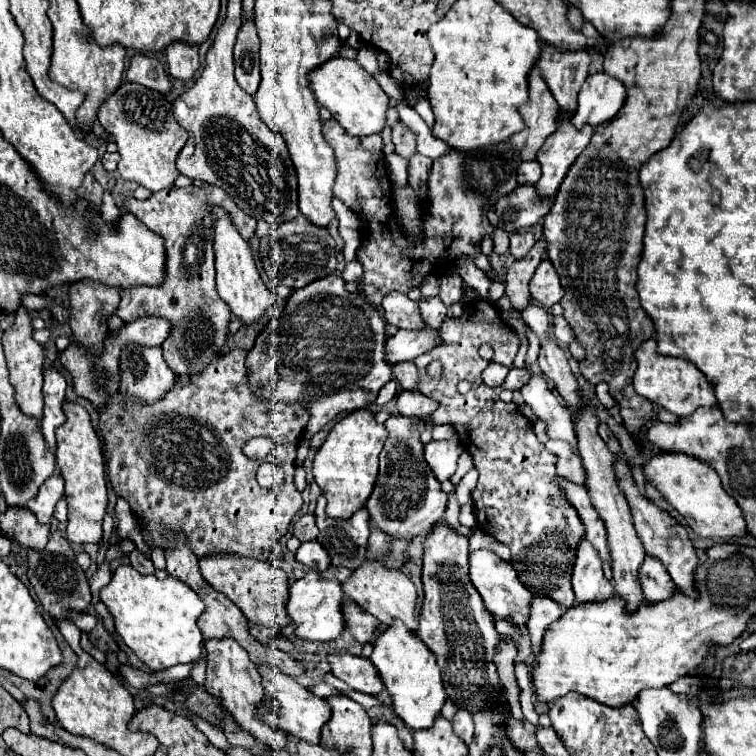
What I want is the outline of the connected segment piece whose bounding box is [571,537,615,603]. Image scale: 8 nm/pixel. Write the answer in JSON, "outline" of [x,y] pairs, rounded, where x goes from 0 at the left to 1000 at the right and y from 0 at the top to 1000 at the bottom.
{"outline":[[[771,710],[763,724],[763,737],[761,737],[761,747],[758,747],[758,766],[755,766],[763,798],[798,795],[798,792],[808,790],[808,784],[813,784],[808,771],[800,766],[795,747],[798,745],[795,745],[792,731]]]}

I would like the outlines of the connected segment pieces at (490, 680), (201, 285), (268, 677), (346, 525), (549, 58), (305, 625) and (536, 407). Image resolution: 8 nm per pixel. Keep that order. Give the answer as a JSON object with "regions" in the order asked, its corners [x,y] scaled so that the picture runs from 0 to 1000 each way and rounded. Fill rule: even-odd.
{"regions":[[[[591,692],[575,697],[570,708],[565,708],[560,731],[560,803],[554,811],[554,832],[552,843],[575,864],[578,880],[583,882],[586,909],[591,914],[591,925],[597,925],[607,938],[618,938],[623,943],[631,940],[652,940],[660,938],[668,946],[665,964],[671,978],[689,996],[710,991],[710,962],[700,954],[684,954],[676,946],[671,930],[660,927],[665,917],[665,906],[652,877],[655,861],[660,856],[660,837],[655,832],[652,813],[639,803],[634,784],[626,771],[618,766],[618,734],[620,734],[620,713],[604,708]]],[[[274,245],[269,250],[224,247],[202,255],[197,263],[184,266],[179,261],[165,261],[165,274],[176,282],[194,303],[218,316],[218,366],[213,380],[187,377],[187,380],[157,380],[160,401],[155,417],[163,425],[179,425],[184,419],[216,419],[226,427],[224,446],[216,451],[216,475],[234,499],[261,496],[284,472],[292,470],[300,454],[300,430],[306,411],[300,401],[290,393],[284,380],[284,339],[282,329],[282,290],[274,279],[274,269],[292,271],[308,290],[323,316],[332,316],[340,303],[340,292],[321,282],[311,266],[291,247]]],[[[341,880],[340,885],[347,894],[351,925],[353,925],[353,943],[351,943],[348,935],[343,935],[343,940],[340,940],[343,943],[343,951],[351,951],[353,956],[369,962],[372,967],[388,970],[396,978],[406,978],[409,983],[419,983],[422,975],[425,975],[425,962],[438,948],[438,938],[433,935],[433,930],[427,930],[427,925],[411,919],[401,906],[396,906],[390,898],[374,893],[365,884]],[[358,940],[369,940],[372,946],[361,948]]],[[[425,655],[419,660],[419,697],[422,697],[422,710],[419,716],[430,724],[430,729],[438,737],[438,747],[454,747],[459,753],[472,753],[480,742],[483,742],[483,731],[485,731],[485,713],[488,713],[488,681],[485,673],[475,673],[464,687],[438,687],[430,679],[430,657]]],[[[716,57],[716,73],[710,81],[710,91],[718,107],[726,112],[742,144],[761,147],[766,115],[779,99],[776,97],[779,83],[782,83],[782,75],[776,65],[742,67],[734,60]]],[[[406,755],[401,766],[393,766],[382,776],[380,813],[390,827],[390,843],[401,848],[438,848],[446,845],[454,835],[451,795],[456,792],[451,771],[446,766],[425,766],[419,755]]],[[[705,496],[700,507],[689,512],[689,522],[705,546],[721,560],[726,581],[745,581],[753,589],[761,586],[755,541],[734,528],[718,499]]]]}

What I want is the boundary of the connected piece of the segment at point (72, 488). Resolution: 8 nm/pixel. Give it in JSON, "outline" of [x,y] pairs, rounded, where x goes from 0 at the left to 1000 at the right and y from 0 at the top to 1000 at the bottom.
{"outline":[[[102,533],[83,536],[89,557],[75,570],[75,618],[86,634],[86,657],[91,668],[89,713],[94,718],[126,718],[136,713],[136,681],[142,676],[142,634],[136,615],[136,586],[120,565],[118,546]]]}

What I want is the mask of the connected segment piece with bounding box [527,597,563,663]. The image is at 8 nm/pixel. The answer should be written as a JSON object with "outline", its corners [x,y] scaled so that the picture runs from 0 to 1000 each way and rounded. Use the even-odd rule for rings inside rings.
{"outline":[[[705,790],[700,800],[697,837],[702,843],[702,877],[710,877],[710,866],[716,864],[718,840],[724,829],[745,813],[745,803],[724,790]]]}

